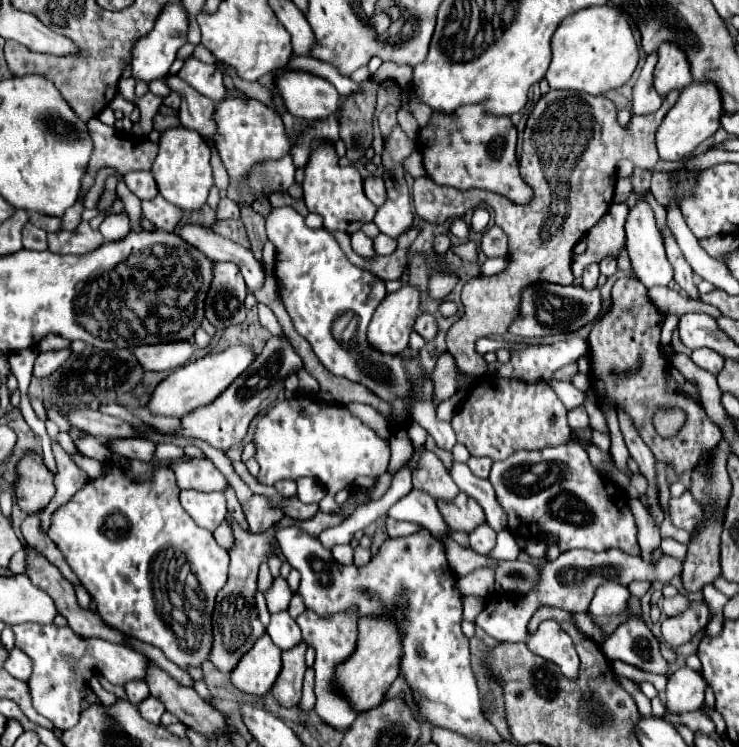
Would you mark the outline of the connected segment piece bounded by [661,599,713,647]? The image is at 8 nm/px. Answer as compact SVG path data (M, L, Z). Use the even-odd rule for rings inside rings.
M691 601L689 603L689 611L683 611L677 617L669 617L663 621L661 625L661 633L667 645L671 647L679 647L685 645L687 641L691 641L691 637L697 631L705 631L709 621L711 621L711 611L703 601Z

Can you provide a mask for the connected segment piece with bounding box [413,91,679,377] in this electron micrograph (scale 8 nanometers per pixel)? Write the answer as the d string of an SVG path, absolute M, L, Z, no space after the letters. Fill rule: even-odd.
M549 91L545 95L545 121L537 121L537 131L523 135L521 173L523 181L533 189L533 199L527 205L517 205L507 198L487 191L457 191L433 185L431 179L417 177L413 183L415 213L429 223L443 223L465 215L481 201L493 207L495 223L509 237L509 265L491 277L475 277L465 283L461 303L465 313L447 331L447 351L455 357L457 367L471 377L487 373L487 361L475 351L475 341L481 337L507 333L509 323L519 313L521 289L535 281L553 281L571 285L571 251L589 233L589 229L605 215L613 199L615 169L621 159L629 159L635 167L651 169L659 155L655 147L655 131L667 111L675 105L679 91L671 91L661 109L651 115L635 115L629 127L619 127L617 107L607 97L593 97L575 91Z

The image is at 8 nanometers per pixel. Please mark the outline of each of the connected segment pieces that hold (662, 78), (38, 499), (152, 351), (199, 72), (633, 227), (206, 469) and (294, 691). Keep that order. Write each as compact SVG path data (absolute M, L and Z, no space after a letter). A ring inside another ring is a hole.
M665 41L659 47L659 63L655 67L655 89L665 97L671 89L683 89L693 81L687 55L673 43Z
M33 453L17 463L17 471L19 483L15 489L15 501L27 515L35 515L55 495L53 475L43 465L43 459Z
M161 343L161 345L141 345L133 347L133 357L145 371L173 371L187 363L193 355L191 343ZM171 367L171 369L161 369Z
M189 57L185 61L185 67L179 71L179 77L185 79L191 87L195 87L201 95L219 101L219 99L249 99L243 91L233 89L227 91L223 85L223 73L215 65L205 65L197 61L195 57Z
M643 199L637 201L637 205L629 209L625 231L627 231L627 251L629 251L629 259L631 259L631 265L633 265L633 271L635 271L637 279L647 289L657 287L657 285L663 285L663 287L669 285L673 281L673 267L667 261L665 247L663 247L663 237L661 237L657 225L655 225L655 215Z
M209 459L181 461L173 467L173 471L177 475L177 485L181 489L211 493L211 491L225 491L229 487L225 475Z
M301 643L299 647L293 647L283 653L283 669L271 689L273 697L283 707L293 707L301 701L301 687L303 687L303 675L305 675L305 649L307 645Z

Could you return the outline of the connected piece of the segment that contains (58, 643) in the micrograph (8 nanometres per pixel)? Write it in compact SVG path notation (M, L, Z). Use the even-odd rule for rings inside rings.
M21 623L11 627L15 633L15 647L25 651L33 661L31 677L27 679L33 707L39 715L47 717L55 727L69 729L79 719L81 701L87 695L93 669L113 685L125 685L131 679L145 679L147 657L125 645L115 645L99 637L79 637L71 627ZM73 709L77 715L73 715Z

